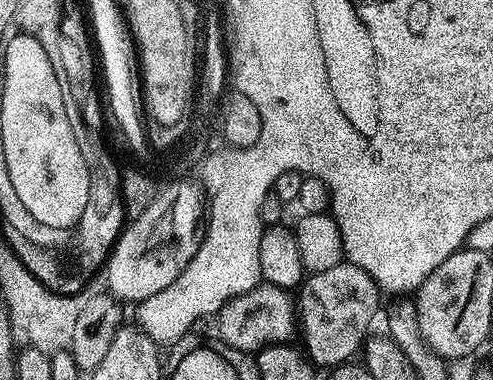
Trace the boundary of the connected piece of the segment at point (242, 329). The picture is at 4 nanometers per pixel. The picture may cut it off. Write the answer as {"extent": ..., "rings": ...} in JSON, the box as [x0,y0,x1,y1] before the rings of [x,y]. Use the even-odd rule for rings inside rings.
{"extent":[217,283,297,351],"rings":[[[260,283],[250,292],[243,293],[224,305],[217,315],[218,321],[218,340],[222,344],[232,345],[234,349],[255,351],[266,343],[290,342],[291,332],[294,334],[297,329],[297,309],[290,292]]]}

